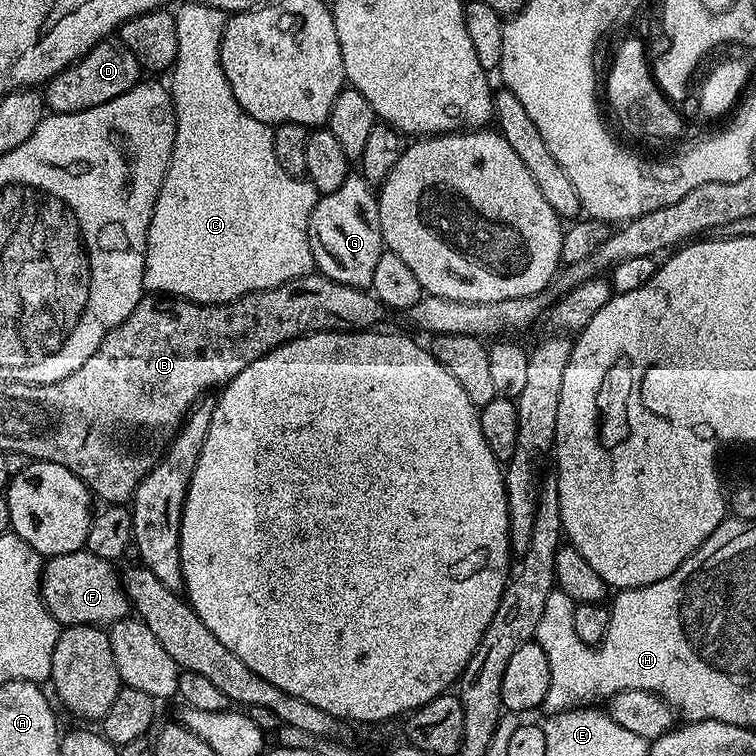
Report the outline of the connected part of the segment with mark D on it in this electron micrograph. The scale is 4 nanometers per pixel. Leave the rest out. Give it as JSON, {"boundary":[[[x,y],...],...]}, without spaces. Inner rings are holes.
{"boundary":[[[109,38],[98,42],[69,68],[63,68],[53,80],[48,81],[42,95],[49,113],[74,114],[102,106],[102,102],[110,102],[110,98],[118,98],[118,94],[126,94],[126,90],[141,83],[141,80],[142,69],[138,58],[126,50],[119,38]]]}

